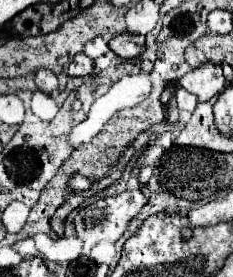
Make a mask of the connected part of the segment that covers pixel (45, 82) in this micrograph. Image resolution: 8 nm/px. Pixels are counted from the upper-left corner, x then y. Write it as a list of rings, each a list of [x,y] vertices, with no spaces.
[[[38,70],[34,82],[36,82],[38,90],[42,90],[46,94],[50,94],[50,92],[54,92],[58,88],[58,80],[56,80],[54,72],[50,72],[50,70]]]

